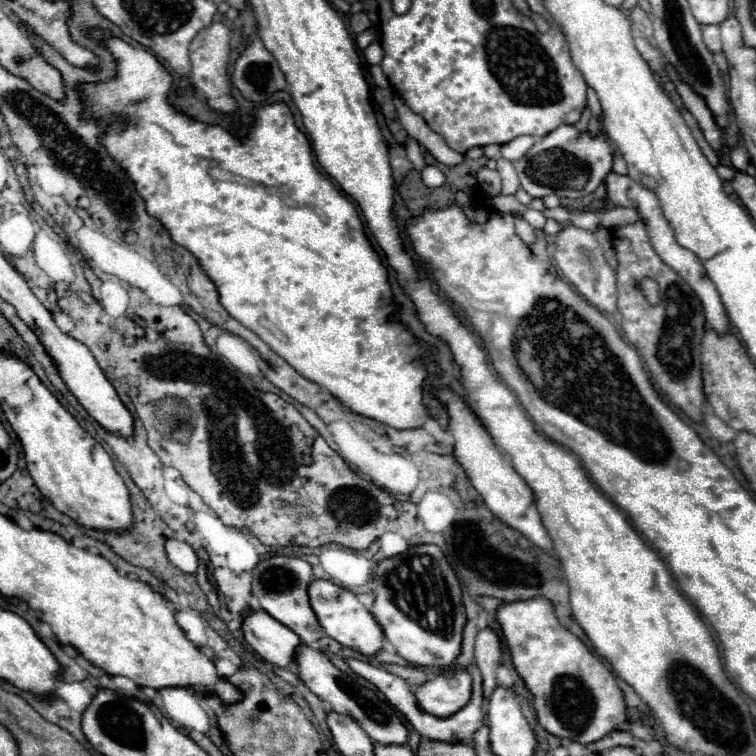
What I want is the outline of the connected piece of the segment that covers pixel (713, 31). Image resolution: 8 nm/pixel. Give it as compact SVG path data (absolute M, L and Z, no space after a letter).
M714 24L704 26L702 34L704 34L704 44L706 44L712 52L718 52L718 50L722 48L722 42L720 42L720 26L714 26Z

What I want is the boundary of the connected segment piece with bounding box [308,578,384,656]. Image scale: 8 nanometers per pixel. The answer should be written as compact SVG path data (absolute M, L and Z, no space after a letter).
M312 580L310 588L308 588L308 598L310 598L310 606L318 618L318 624L324 628L326 636L334 638L336 642L340 642L342 646L348 648L356 648L358 652L372 656L382 648L382 628L378 626L378 622L374 620L374 616L366 610L366 606L362 606L356 596L346 590L340 588L336 584L332 584L330 580Z

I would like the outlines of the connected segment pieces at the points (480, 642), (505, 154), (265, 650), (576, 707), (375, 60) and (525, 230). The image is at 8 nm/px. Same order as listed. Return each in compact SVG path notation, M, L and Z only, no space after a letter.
M490 628L478 632L476 646L474 646L474 660L484 678L484 682L482 682L484 702L490 698L492 690L496 688L496 668L500 664L500 654L502 654L502 650L500 650L498 636Z
M518 136L518 138L514 138L502 146L502 158L516 162L532 148L532 144L534 144L532 136Z
M250 610L242 622L244 640L266 660L276 666L290 666L300 638L274 620L264 610Z
M538 596L518 604L502 604L496 612L496 622L508 640L516 672L534 696L536 720L546 732L590 744L626 720L626 704L616 678L578 636L560 626L550 600Z
M374 40L366 50L364 50L364 58L368 64L380 64L382 62L382 46L378 40Z
M516 218L514 226L516 226L516 232L518 232L518 238L520 238L524 244L534 244L534 240L538 238L538 234L536 234L536 230L534 230L528 222Z

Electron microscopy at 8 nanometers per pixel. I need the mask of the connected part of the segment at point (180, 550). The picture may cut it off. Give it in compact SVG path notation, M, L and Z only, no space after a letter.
M170 538L170 540L166 540L166 554L168 554L168 560L176 568L180 568L182 572L186 572L186 574L196 572L198 556L196 556L196 552L192 550L190 544L186 544L182 540L176 540L176 538Z

